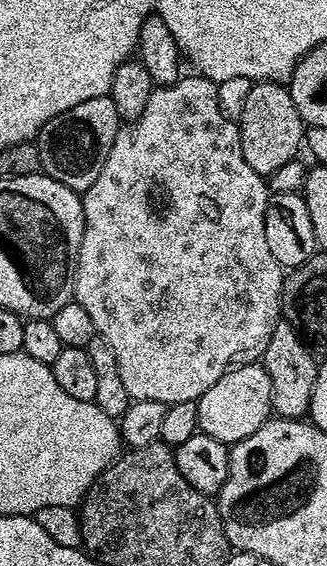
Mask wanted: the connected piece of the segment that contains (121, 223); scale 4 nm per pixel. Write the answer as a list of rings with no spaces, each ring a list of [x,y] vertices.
[[[181,77],[179,81],[170,84],[169,87],[156,87],[150,93],[150,101],[146,101],[146,109],[142,109],[142,117],[121,126],[119,133],[114,137],[114,145],[110,145],[110,157],[106,157],[106,165],[102,165],[102,173],[98,173],[98,181],[94,181],[94,185],[90,185],[90,189],[83,192],[82,195],[84,232],[76,258],[76,269],[72,276],[74,302],[82,305],[82,309],[86,309],[86,313],[90,313],[90,321],[94,321],[97,336],[105,339],[110,345],[110,349],[114,349],[114,361],[118,361],[118,373],[122,373],[122,385],[126,385],[126,393],[129,400],[132,401],[141,399],[142,401],[162,401],[166,404],[196,403],[202,397],[202,393],[206,393],[206,389],[210,389],[210,385],[214,385],[214,381],[218,381],[218,377],[225,375],[231,367],[241,363],[257,362],[264,354],[266,341],[270,341],[270,333],[274,333],[276,324],[281,322],[282,319],[281,299],[286,271],[274,257],[274,253],[270,253],[270,244],[266,242],[266,205],[270,192],[265,176],[254,173],[254,169],[250,169],[250,164],[246,162],[246,157],[242,157],[242,141],[240,140],[240,128],[237,120],[235,118],[227,119],[224,116],[223,109],[220,108],[221,88],[203,77],[191,78]]]

